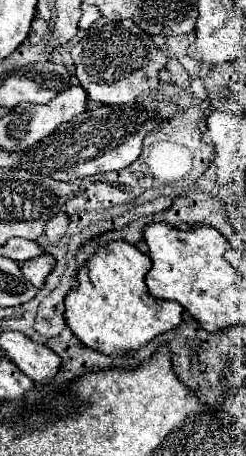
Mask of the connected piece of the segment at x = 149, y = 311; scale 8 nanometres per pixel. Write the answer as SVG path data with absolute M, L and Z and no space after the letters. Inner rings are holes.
M123 240L99 246L97 252L79 268L77 286L65 296L65 320L71 332L87 348L103 354L135 352L181 322L183 308L177 302L155 300L147 292L145 274L149 268L149 256Z

